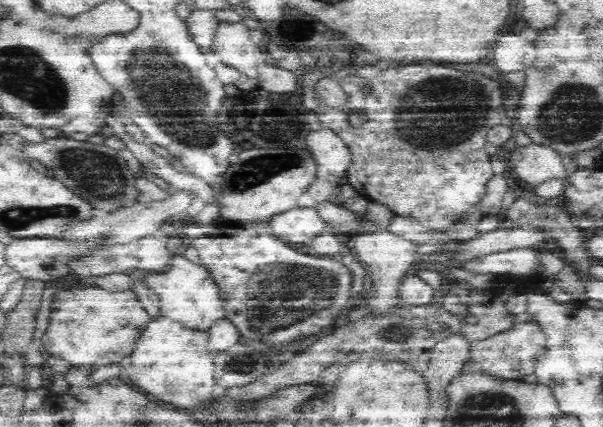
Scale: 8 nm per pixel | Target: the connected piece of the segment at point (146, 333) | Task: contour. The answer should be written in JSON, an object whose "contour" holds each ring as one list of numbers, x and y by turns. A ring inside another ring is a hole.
{"contour":[[166,317,152,318,140,333,124,377,144,394,174,404,177,410,192,410,214,395,216,385,212,372,214,362,206,348,206,338,207,331,188,330]]}

